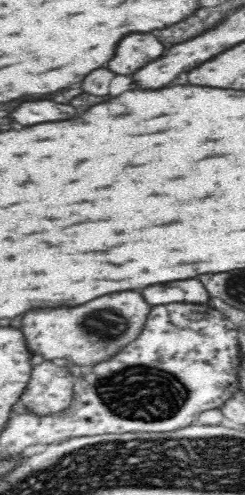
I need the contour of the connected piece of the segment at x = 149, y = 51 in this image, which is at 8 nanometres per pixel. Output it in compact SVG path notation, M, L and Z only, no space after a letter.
M136 33L128 37L128 41L120 41L120 49L116 51L116 57L108 63L108 69L118 75L130 75L144 63L162 57L164 51L164 45L154 35Z

